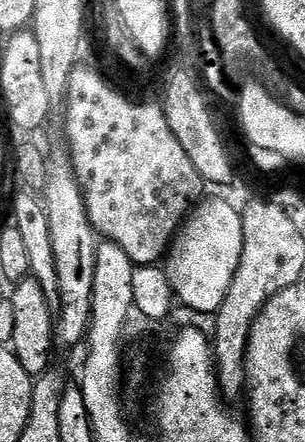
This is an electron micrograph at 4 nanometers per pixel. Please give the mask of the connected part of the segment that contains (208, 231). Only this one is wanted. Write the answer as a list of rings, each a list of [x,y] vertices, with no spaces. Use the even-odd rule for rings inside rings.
[[[219,197],[207,200],[200,200],[179,226],[171,248],[165,254],[165,270],[174,296],[184,306],[213,315],[221,307],[229,283],[233,283],[237,263],[241,263],[243,215]]]

